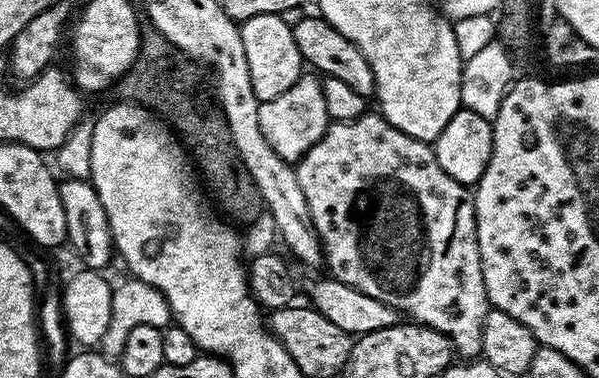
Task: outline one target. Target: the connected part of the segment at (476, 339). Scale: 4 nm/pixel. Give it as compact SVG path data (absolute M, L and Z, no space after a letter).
M367 113L347 123L331 122L320 141L316 141L312 149L308 149L305 155L297 160L296 170L300 189L304 189L304 201L308 201L310 224L322 240L324 263L327 268L330 266L329 274L360 293L368 293L368 297L376 297L376 301L384 301L389 307L393 307L399 316L444 333L444 337L450 339L451 347L459 356L462 355L463 360L477 360L482 353L482 326L488 310L488 300L476 237L474 196L463 184L457 183L455 179L448 177L448 173L444 173L444 169L440 169L440 161L434 156L433 146L408 137L408 133L400 133L400 129L393 127L381 113Z

